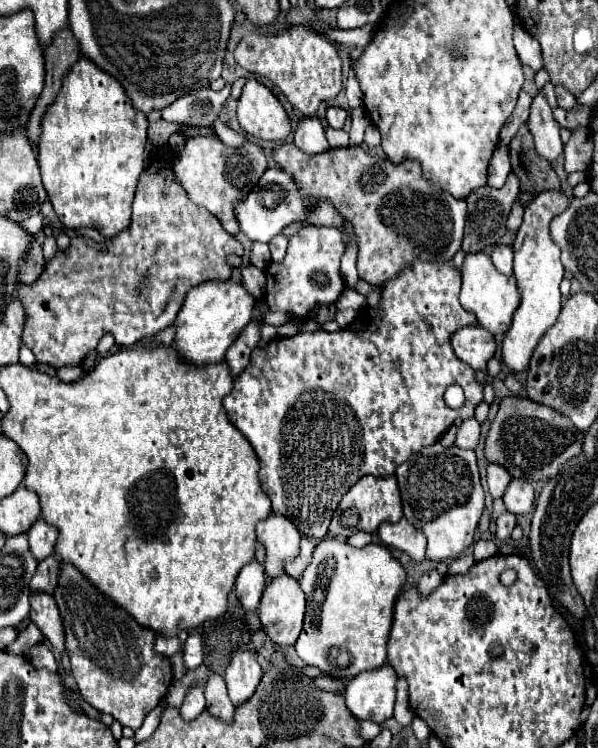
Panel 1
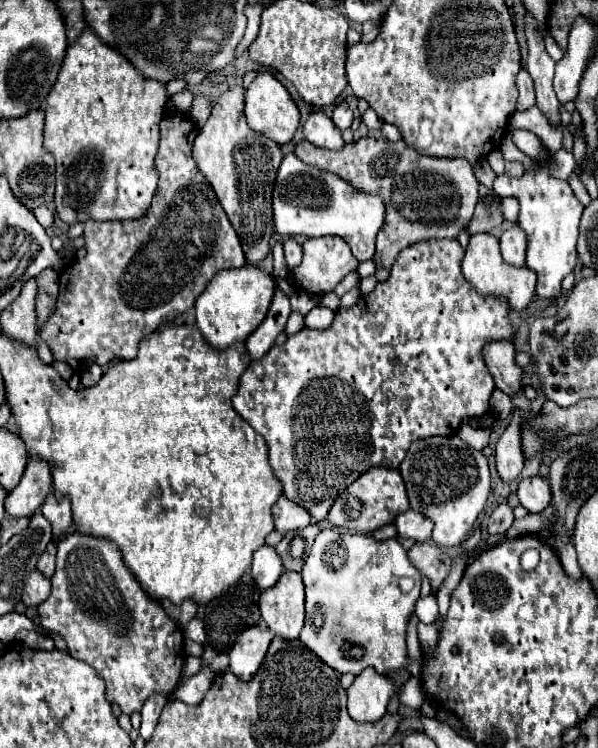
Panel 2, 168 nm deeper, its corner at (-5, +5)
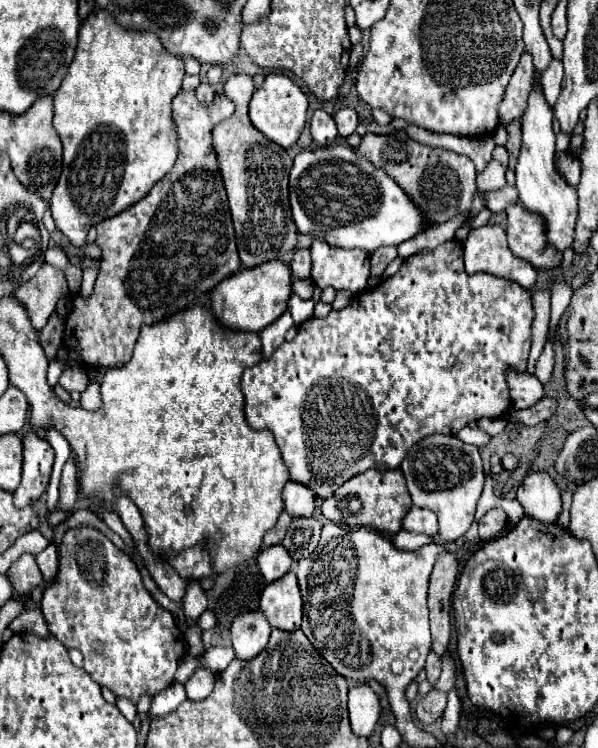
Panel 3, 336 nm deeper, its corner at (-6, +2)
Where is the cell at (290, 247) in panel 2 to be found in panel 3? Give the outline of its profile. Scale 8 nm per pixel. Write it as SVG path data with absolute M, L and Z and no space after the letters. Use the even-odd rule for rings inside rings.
M296 250L290 268L292 268L292 274L294 274L296 278L302 278L302 280L304 280L304 278L310 278L310 274L312 274L310 250Z

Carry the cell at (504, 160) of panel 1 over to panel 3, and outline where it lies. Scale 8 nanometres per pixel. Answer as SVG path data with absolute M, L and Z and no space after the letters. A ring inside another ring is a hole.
M538 78L532 82L532 92L528 98L528 108L522 116L522 148L516 164L516 188L520 202L544 216L548 228L548 240L556 250L572 248L574 224L578 216L578 196L576 188L566 184L566 180L556 172L554 164L554 132L552 132L552 108L546 104Z

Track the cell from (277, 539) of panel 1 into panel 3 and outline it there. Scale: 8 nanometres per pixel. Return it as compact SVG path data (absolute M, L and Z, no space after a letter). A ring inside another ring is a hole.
M288 480L284 486L284 506L292 518L308 518L316 508L316 496L312 496L312 490L304 488L304 484Z

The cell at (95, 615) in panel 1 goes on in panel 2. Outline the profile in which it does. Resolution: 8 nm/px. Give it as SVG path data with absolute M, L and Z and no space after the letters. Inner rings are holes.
M67 533L57 543L57 571L51 579L53 591L43 605L39 605L41 625L61 635L67 641L69 655L91 665L105 681L105 697L109 703L117 703L125 715L141 711L143 703L155 695L169 695L181 679L181 667L185 663L183 631L165 615L161 603L155 603L139 587L135 577L121 561L121 553L105 539Z

